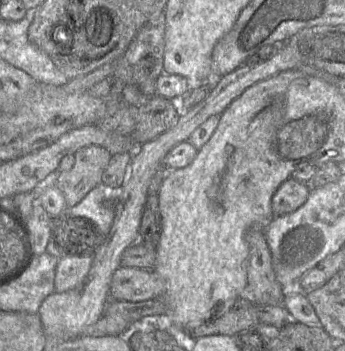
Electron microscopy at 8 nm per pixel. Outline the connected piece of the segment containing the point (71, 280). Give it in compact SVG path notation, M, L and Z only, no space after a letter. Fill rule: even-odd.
M65 255L60 258L55 273L55 291L62 293L81 285L92 262L93 256Z

